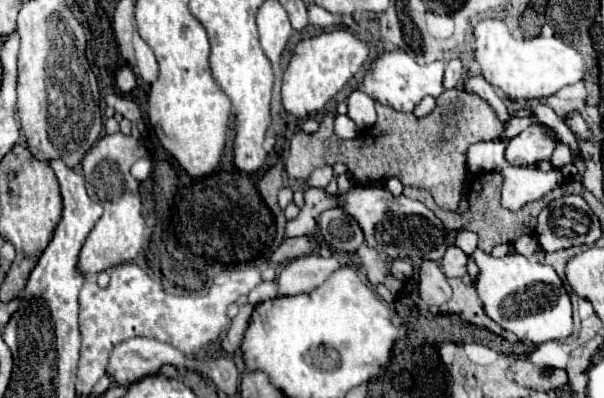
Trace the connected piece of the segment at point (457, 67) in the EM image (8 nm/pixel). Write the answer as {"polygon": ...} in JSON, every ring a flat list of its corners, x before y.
{"polygon":[[459,58,451,60,445,68,445,78,443,78,443,86,445,88,455,88,459,84,459,80,463,78,463,64]]}

